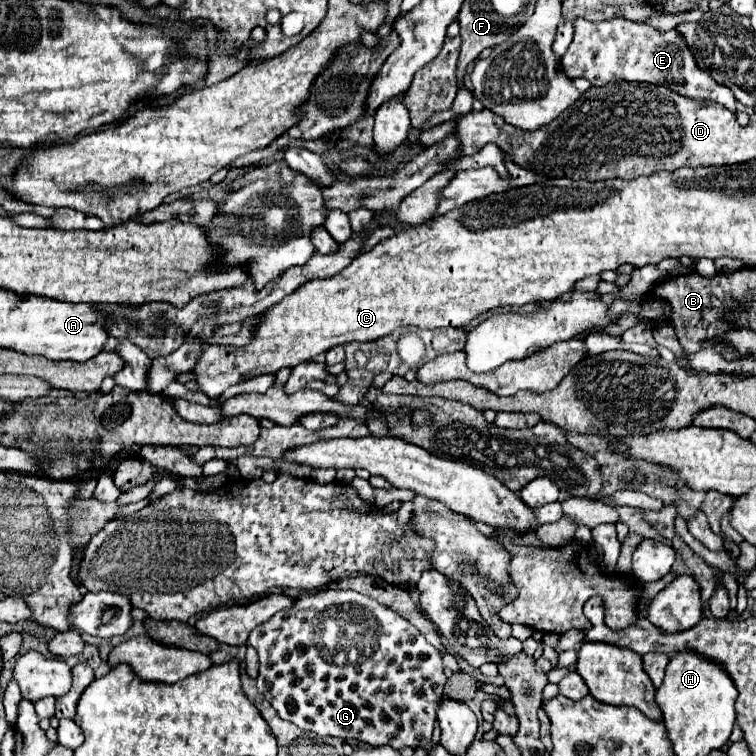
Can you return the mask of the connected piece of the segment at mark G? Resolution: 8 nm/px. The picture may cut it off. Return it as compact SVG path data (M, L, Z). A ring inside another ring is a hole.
M327 588L327 590L319 590L319 592L307 592L307 594L299 594L293 604L285 610L279 610L277 614L273 614L269 618L269 622L263 622L261 626L253 628L251 634L249 634L249 646L253 646L257 650L257 656L259 656L259 676L257 676L257 690L263 694L263 698L277 710L279 718L283 720L289 720L293 724L297 724L301 730L307 730L307 732L315 732L319 736L335 736L335 738L341 738L341 740L361 740L361 742L367 742L369 746L383 746L383 744L389 744L391 748L395 750L401 750L405 746L411 746L411 748L417 748L417 746L429 746L431 744L431 734L433 734L433 726L435 726L435 710L437 706L441 704L441 696L443 696L443 686L447 682L447 676L443 672L443 664L441 664L441 654L425 640L425 636L405 618L401 618L397 612L393 612L391 608L379 604L377 600L369 598L369 596L363 596L359 592L353 592L353 590L333 590L333 588ZM343 606L355 606L359 610L367 610L375 620L377 620L377 640L379 640L379 646L375 648L373 654L369 654L369 658L357 658L359 662L347 662L347 656L343 656L343 660L337 660L335 662L335 654L339 654L341 648L345 646L327 646L325 644L325 638L323 638L323 630L325 630L325 622L327 618L331 618L331 608L337 608L337 610L343 610Z

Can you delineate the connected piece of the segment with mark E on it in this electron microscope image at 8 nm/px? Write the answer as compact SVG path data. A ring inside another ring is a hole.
M613 18L607 22L575 20L575 36L561 58L561 66L569 78L585 78L593 86L605 86L609 82L647 82L667 86L685 98L711 100L737 112L733 92L697 68L693 54L689 54L685 42L677 38L675 30L657 32L647 24L629 22L625 18Z

